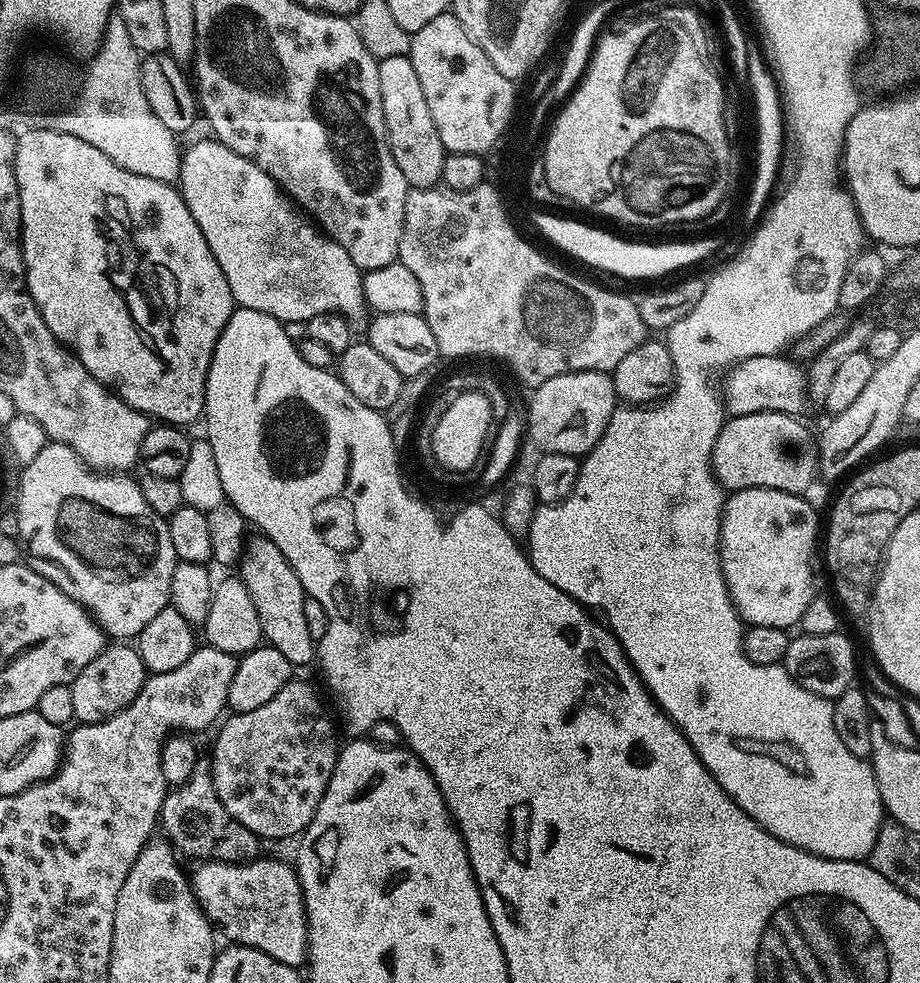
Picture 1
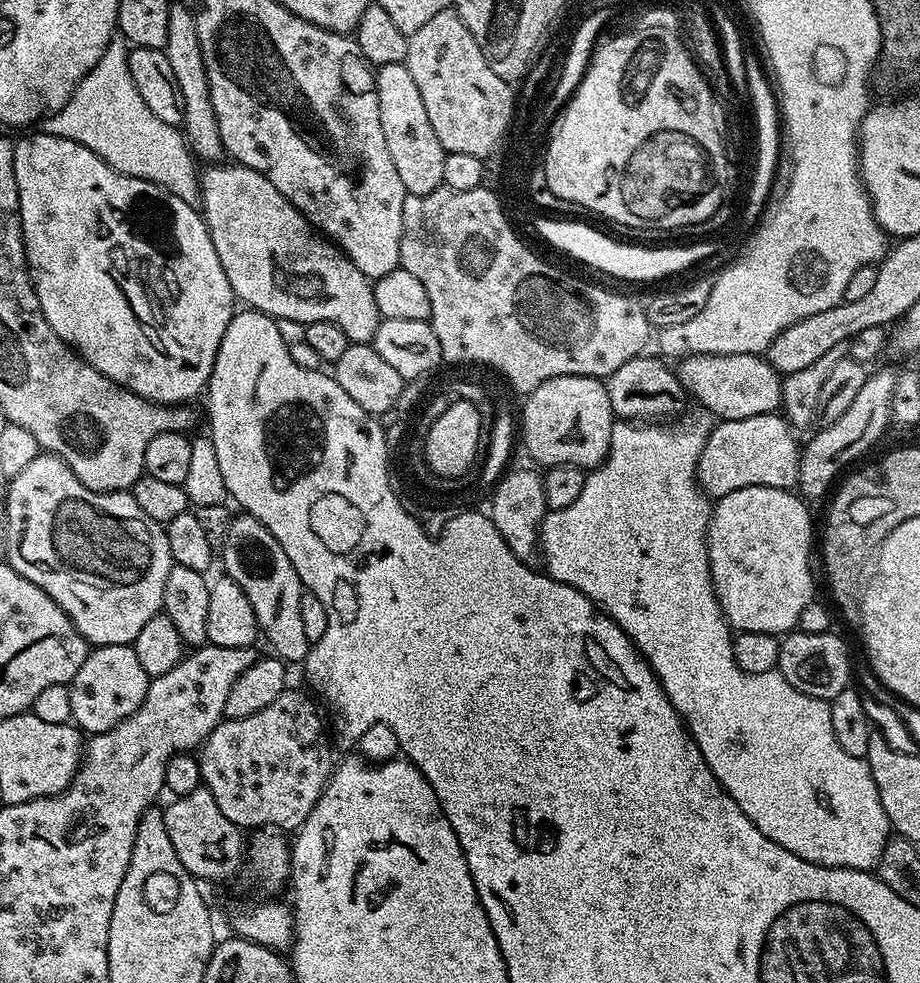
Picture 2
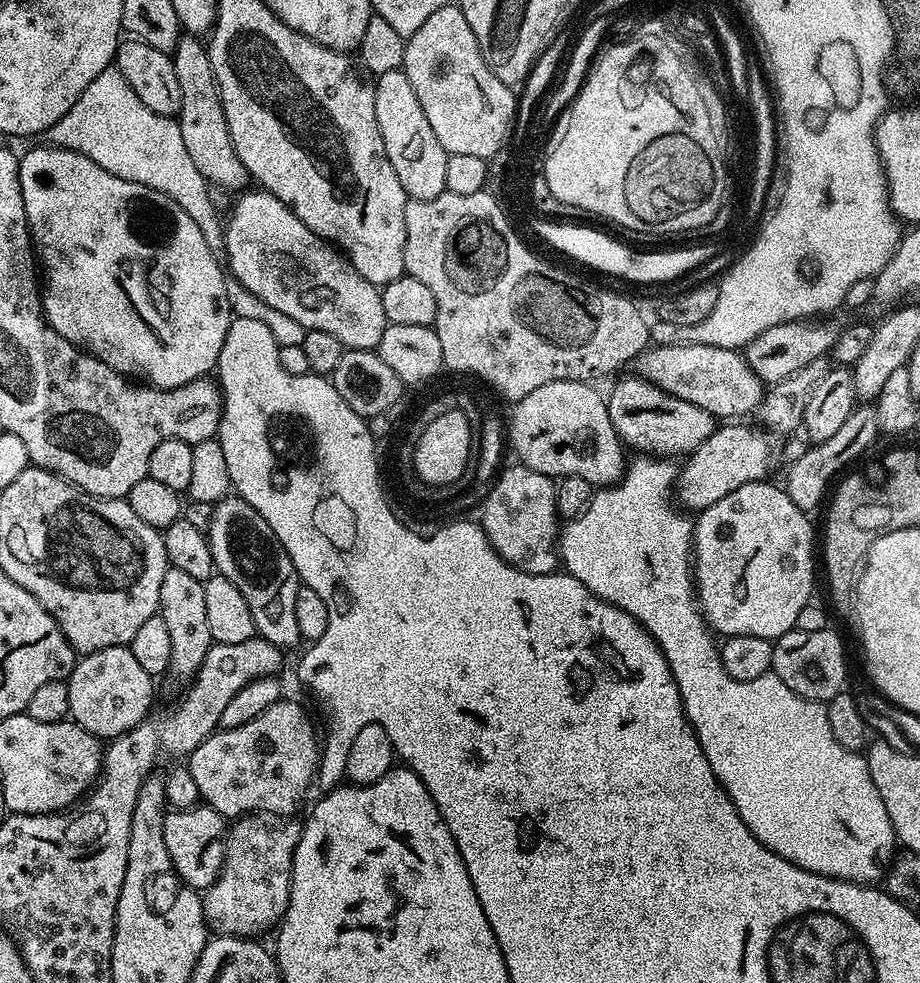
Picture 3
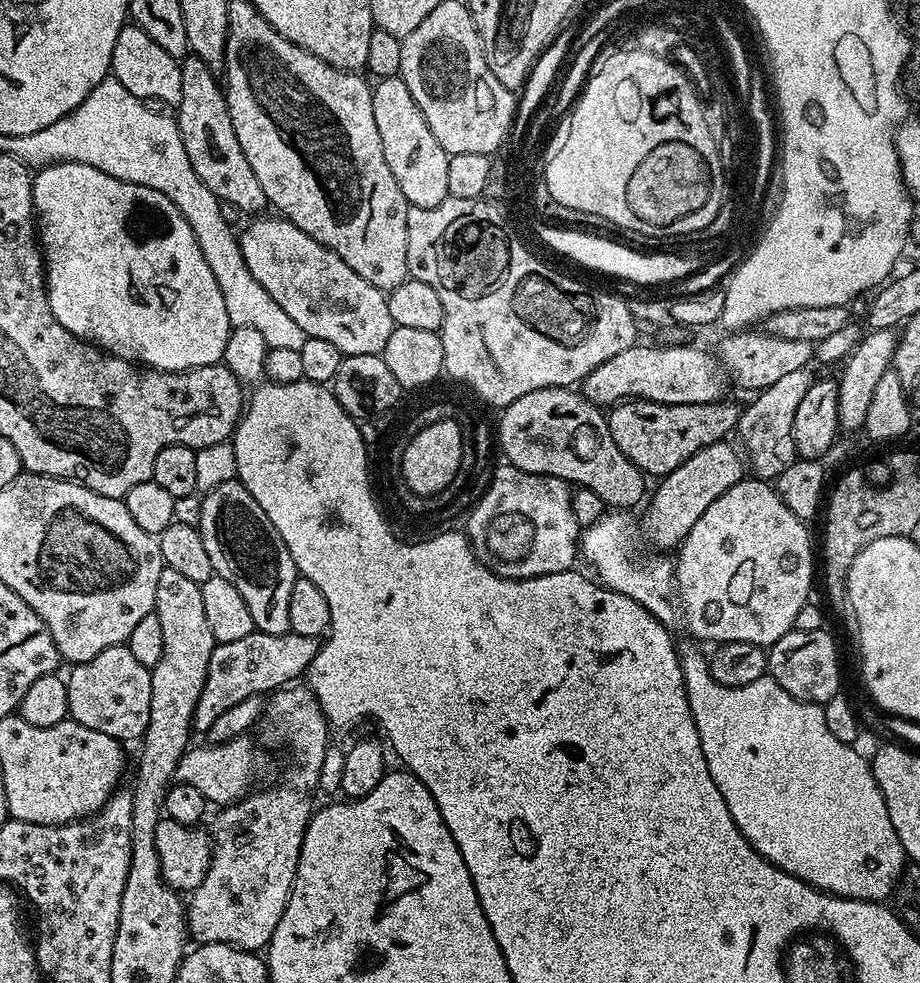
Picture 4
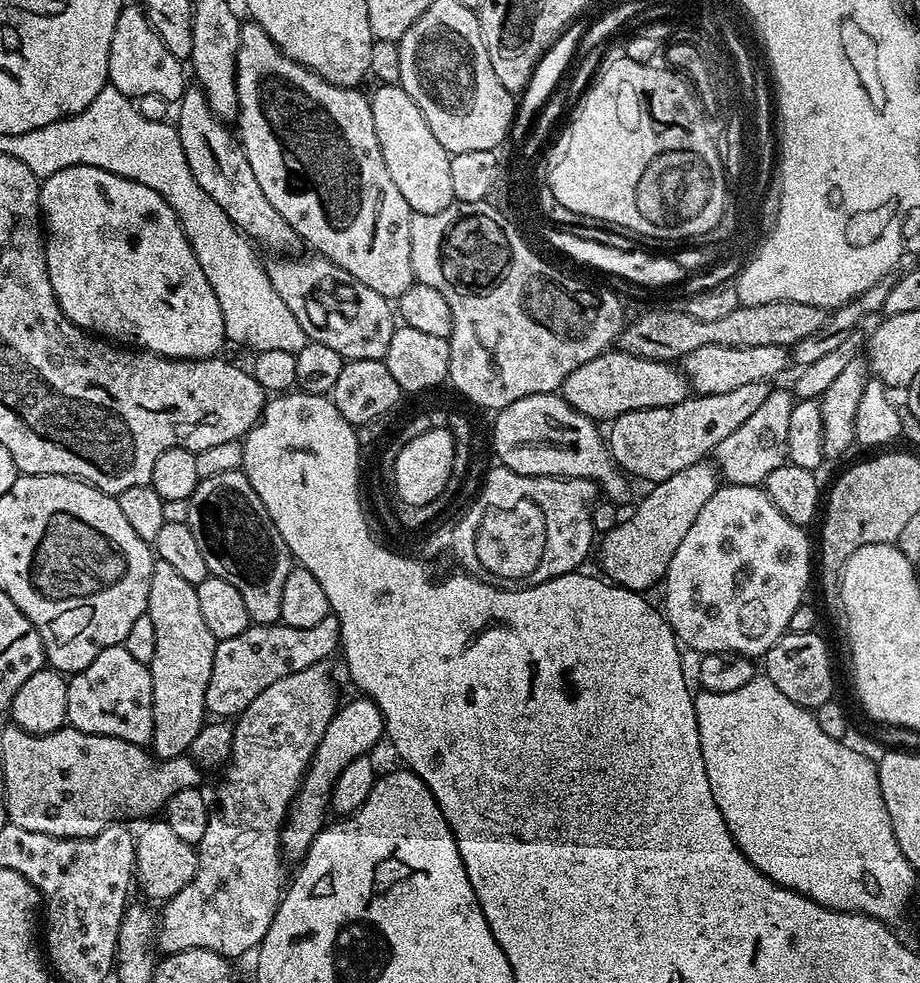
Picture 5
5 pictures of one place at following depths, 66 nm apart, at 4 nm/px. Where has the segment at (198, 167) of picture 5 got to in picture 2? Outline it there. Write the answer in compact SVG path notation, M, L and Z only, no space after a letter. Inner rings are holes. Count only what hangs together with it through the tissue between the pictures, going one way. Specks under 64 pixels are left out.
M169 3L170 23L166 25L166 46L163 51L170 67L174 70L174 78L182 89L182 98L186 102L186 114L182 131L192 149L193 157L204 162L216 162L225 155L222 134L218 132L218 122L214 114L214 102L210 102L210 84L206 78L206 62L202 62L202 46L198 46L198 26L196 12L184 4Z

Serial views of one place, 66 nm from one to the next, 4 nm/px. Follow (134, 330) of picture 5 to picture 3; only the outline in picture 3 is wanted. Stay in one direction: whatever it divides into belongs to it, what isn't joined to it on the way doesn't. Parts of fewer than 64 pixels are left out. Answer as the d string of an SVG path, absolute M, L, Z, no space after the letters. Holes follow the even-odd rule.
M55 146L43 147L30 149L25 156L19 157L19 162L22 202L26 206L28 230L32 234L34 252L42 269L44 317L50 327L58 330L62 338L66 338L77 348L87 350L102 362L106 362L106 366L116 372L153 388L177 388L195 380L205 379L215 369L222 354L222 342L226 342L226 334L234 317L228 301L229 281L226 279L225 269L221 261L220 264L216 261L217 253L214 249L206 246L206 238L202 238L202 230L198 230L194 218L190 218L190 214L186 214L186 210L178 206L178 202L166 198L166 194L158 194L158 190L150 190L150 186L138 186L138 182L126 182L126 178L118 178L102 170L98 162L90 162L90 158L74 150Z

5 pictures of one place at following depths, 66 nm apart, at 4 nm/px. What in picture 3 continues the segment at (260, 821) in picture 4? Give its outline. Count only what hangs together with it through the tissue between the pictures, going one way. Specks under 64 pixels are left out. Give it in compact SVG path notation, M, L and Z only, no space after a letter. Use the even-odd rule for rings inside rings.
M253 812L251 816L231 821L224 838L224 869L202 896L205 917L217 933L256 938L261 935L259 932L271 933L283 920L292 889L292 859L300 841L301 827L299 819L275 816L269 812Z

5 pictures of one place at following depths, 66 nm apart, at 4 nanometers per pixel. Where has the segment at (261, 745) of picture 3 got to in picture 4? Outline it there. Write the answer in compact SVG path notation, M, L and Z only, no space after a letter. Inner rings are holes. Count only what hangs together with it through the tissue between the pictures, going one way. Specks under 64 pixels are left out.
M245 734L225 744L205 743L204 748L189 747L178 762L175 779L202 790L204 799L212 806L235 804L257 787L256 779L264 772L264 756L256 749L251 735ZM256 784L256 785L255 785Z

